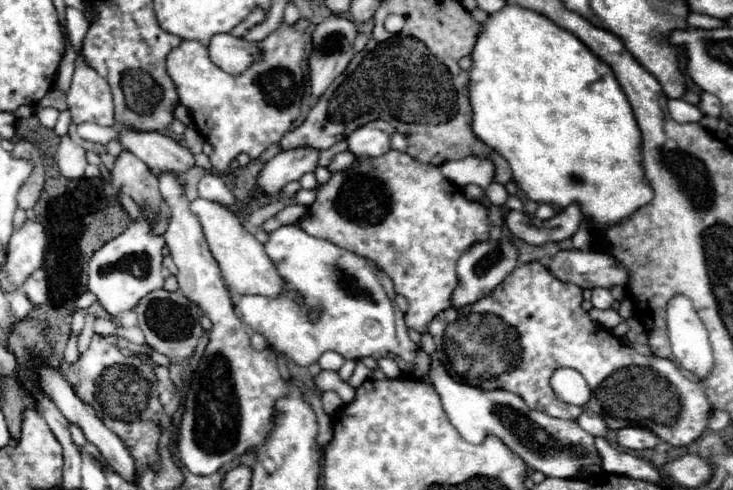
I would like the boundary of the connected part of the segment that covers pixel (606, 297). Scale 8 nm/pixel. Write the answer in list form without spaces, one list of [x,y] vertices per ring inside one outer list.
[[[593,288],[593,296],[591,296],[591,304],[595,308],[601,308],[601,310],[607,310],[613,306],[613,296],[607,288]]]

